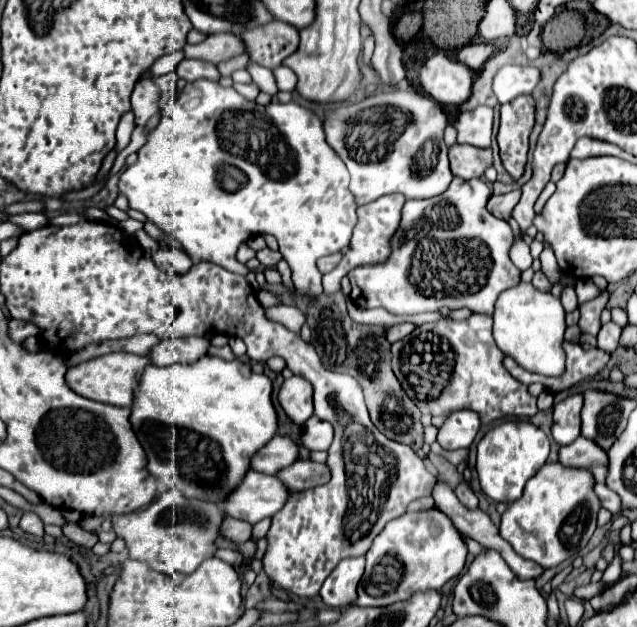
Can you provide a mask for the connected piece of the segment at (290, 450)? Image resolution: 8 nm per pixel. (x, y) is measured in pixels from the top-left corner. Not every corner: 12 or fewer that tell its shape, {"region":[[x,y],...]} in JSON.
{"region":[[275,435],[257,455],[251,469],[275,475],[297,461],[299,447]]}

